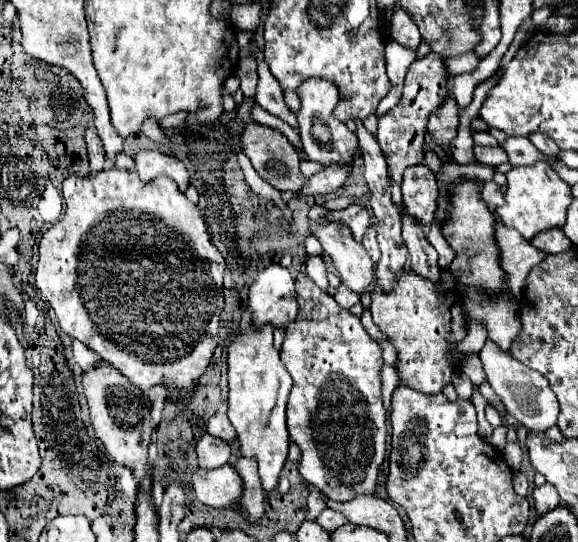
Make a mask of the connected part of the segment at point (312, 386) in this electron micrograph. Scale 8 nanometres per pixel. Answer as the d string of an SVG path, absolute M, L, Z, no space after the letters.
M306 271L296 277L296 295L300 299L298 317L286 327L280 359L294 379L286 415L290 439L300 447L300 473L332 501L348 501L356 495L370 495L386 453L386 409L382 403L382 347L360 323L360 317L342 309L334 297L316 287Z

